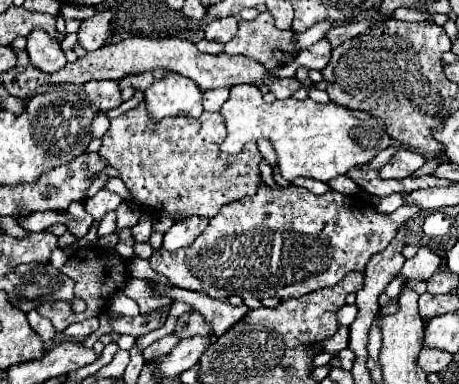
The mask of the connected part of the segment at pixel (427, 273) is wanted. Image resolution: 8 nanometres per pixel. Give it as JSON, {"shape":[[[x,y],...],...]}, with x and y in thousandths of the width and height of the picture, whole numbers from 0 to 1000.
{"shape":[[[915,646],[898,677],[880,682],[880,698],[867,719],[880,729],[932,729],[954,693],[959,667],[941,646]]]}

